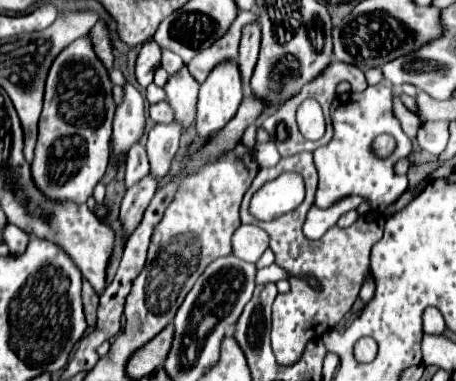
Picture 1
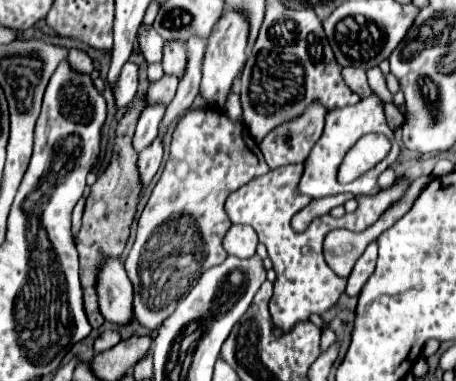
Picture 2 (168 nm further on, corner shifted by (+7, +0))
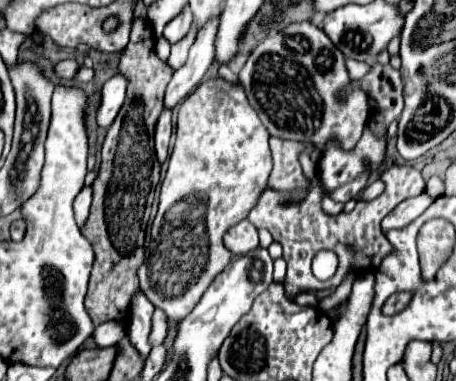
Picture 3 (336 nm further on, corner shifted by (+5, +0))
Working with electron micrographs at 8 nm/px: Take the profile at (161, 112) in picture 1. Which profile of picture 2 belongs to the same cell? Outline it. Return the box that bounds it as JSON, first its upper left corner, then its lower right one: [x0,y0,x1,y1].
[148,75,178,105]

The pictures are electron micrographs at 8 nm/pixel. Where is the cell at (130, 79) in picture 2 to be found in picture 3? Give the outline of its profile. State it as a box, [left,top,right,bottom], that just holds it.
[96,75,126,129]

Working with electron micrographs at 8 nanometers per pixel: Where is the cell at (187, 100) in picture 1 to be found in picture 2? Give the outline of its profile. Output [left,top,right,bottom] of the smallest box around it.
[162,43,188,79]

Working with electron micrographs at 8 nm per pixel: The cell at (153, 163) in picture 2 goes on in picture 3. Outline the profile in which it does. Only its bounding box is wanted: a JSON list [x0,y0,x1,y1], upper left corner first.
[154,109,172,163]

